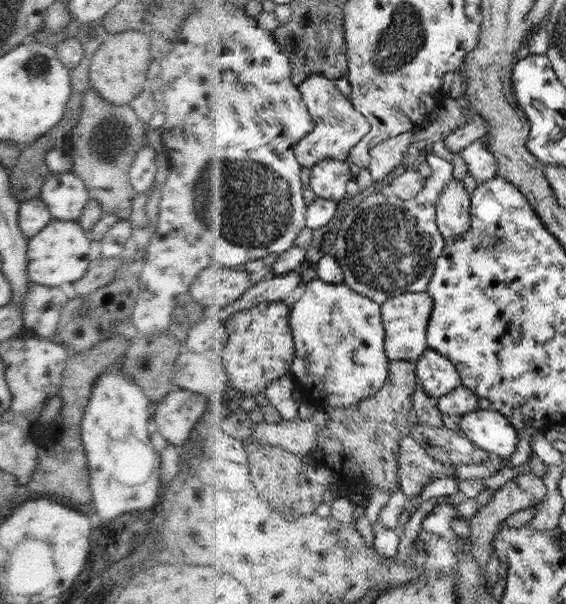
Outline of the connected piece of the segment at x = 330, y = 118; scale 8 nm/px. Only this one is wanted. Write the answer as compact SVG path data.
M313 75L300 86L300 89L307 105L310 106L311 115L318 124L296 149L299 161L311 170L326 159L350 162L353 149L360 145L372 130L372 123L368 117L358 110L352 97L347 97L343 93L337 81L331 81L323 75Z

